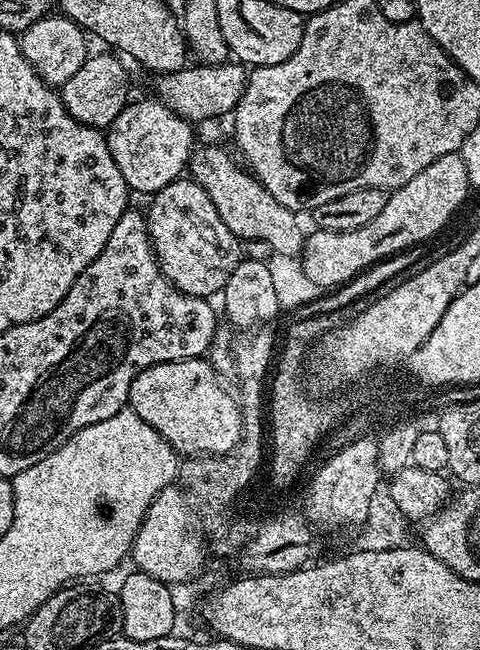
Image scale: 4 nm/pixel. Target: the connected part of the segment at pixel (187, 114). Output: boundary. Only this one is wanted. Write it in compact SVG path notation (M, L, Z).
M225 62L207 66L185 66L177 72L166 72L155 77L160 103L189 122L212 120L215 116L235 113L238 102L248 85L249 69L239 62Z

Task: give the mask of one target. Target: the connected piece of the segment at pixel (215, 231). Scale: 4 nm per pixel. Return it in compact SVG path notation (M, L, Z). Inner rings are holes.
M181 178L170 182L170 186L162 186L152 197L152 205L146 208L148 236L152 240L152 248L156 251L156 260L160 263L162 274L178 290L188 296L212 298L212 295L223 293L230 274L234 274L234 266L242 259L242 244L236 235L222 222L218 210L214 210L214 202L210 202L210 194L202 190L195 180Z

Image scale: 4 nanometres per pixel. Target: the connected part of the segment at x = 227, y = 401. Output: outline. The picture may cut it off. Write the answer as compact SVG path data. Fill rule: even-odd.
M207 359L162 362L142 370L130 386L127 407L150 422L177 454L184 458L226 456L244 434L237 397L223 388L221 377Z

